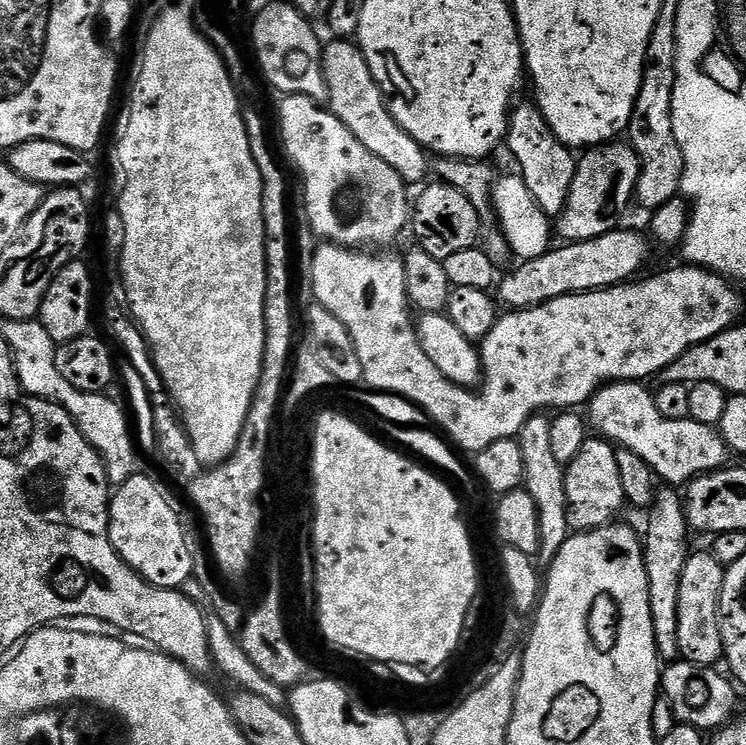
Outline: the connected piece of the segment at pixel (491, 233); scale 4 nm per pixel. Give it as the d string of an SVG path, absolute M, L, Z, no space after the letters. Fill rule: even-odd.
M436 156L430 164L431 171L436 172L437 181L449 184L470 198L474 210L480 215L482 229L482 244L489 256L501 258L508 252L508 244L521 261L536 259L547 252L551 247L550 234L552 235L551 219L538 206L531 190L526 186L518 174L506 176L496 183L496 172L488 162L475 160L459 160L453 156ZM492 187L494 190L492 192ZM492 200L494 209L492 209ZM496 214L504 232L496 229Z

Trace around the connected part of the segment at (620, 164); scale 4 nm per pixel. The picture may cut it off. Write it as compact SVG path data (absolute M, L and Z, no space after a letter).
M609 142L587 149L576 161L576 173L568 201L554 224L555 231L560 231L560 240L571 242L594 239L616 230L628 203L633 203L639 177L640 159L631 144Z

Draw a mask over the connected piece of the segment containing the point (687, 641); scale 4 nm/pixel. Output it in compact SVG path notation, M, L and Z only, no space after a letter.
M708 550L693 551L684 563L682 582L678 586L678 646L681 657L689 660L691 664L716 666L724 660L724 639L720 633L720 599L725 571L725 565L720 564L718 558Z

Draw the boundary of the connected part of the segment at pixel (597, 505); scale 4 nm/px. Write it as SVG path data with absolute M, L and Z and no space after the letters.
M590 438L578 450L574 462L566 465L564 481L568 499L568 523L576 532L602 528L617 519L626 501L622 494L622 478L618 474L617 449L603 438Z

